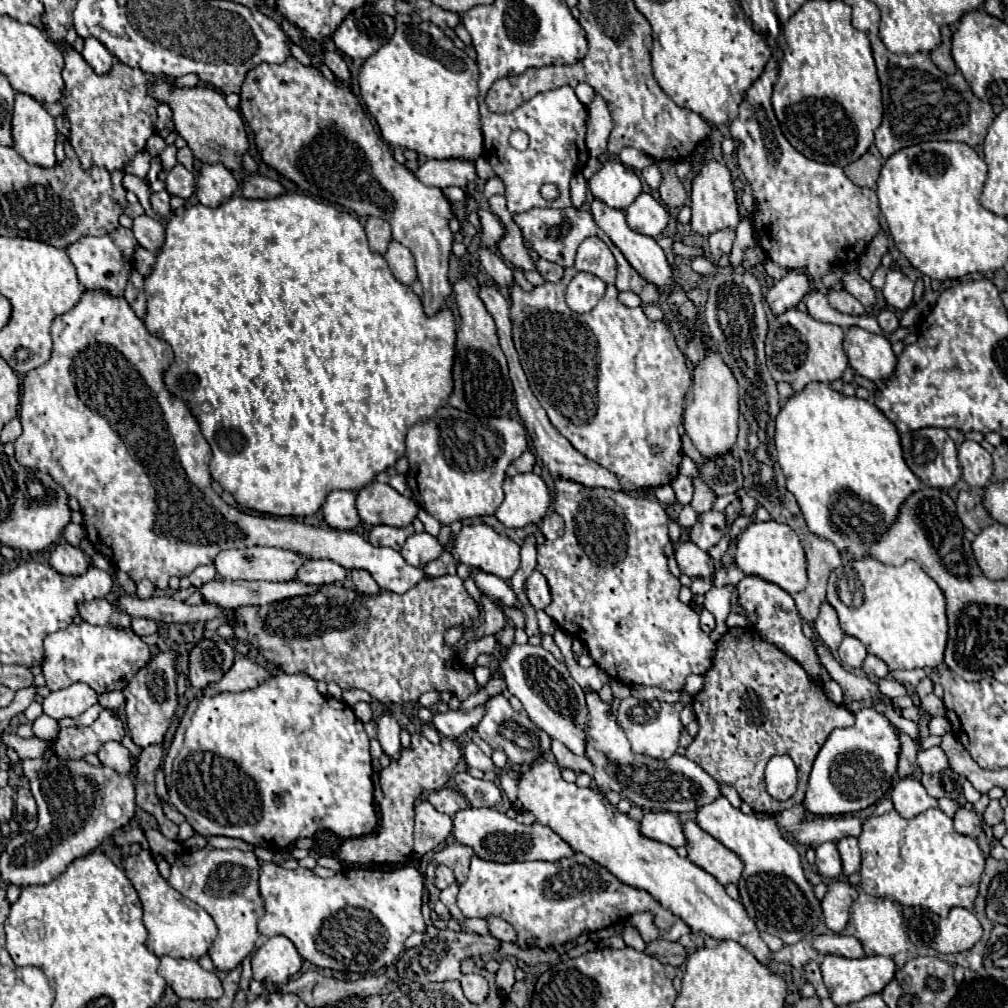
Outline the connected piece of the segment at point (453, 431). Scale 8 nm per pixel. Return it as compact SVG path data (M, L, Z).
M442 406L428 422L418 422L408 430L408 462L410 470L406 482L414 492L414 500L432 514L440 524L452 524L456 520L490 516L498 510L504 500L502 482L506 478L506 468L526 450L526 428L512 418L478 418L474 414L456 410L452 406Z

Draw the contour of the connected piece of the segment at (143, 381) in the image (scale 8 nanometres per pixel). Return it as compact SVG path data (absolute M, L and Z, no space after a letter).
M86 290L72 310L54 318L52 340L50 360L24 374L18 416L24 432L14 442L16 460L22 466L48 472L68 496L78 500L84 526L94 526L98 532L98 550L102 552L104 546L112 564L124 570L134 582L148 578L156 588L166 590L172 576L190 576L194 568L212 564L218 552L246 546L288 548L310 558L328 558L350 570L364 568L372 572L382 590L396 594L408 592L424 578L424 570L410 566L400 552L376 548L356 532L314 528L292 518L252 516L240 512L236 506L228 506L210 486L208 464L212 452L196 418L182 400L172 398L164 388L164 368L174 360L170 344L150 334L122 296L112 296L104 290Z

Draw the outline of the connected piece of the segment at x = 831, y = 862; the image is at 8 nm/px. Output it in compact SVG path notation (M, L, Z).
M824 842L816 848L816 868L828 880L838 878L842 874L842 860L836 850L836 844Z

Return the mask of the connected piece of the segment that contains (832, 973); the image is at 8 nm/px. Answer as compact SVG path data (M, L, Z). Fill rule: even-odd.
M826 954L822 958L820 970L822 970L822 978L824 978L824 984L830 992L832 1002L836 1006L846 1006L846 1004L858 1002L858 1000L862 1000L870 994L882 992L884 986L892 980L896 964L894 964L892 958L886 958L886 956L864 956L864 958L858 958L858 960L850 960L850 958L844 958L844 956Z

